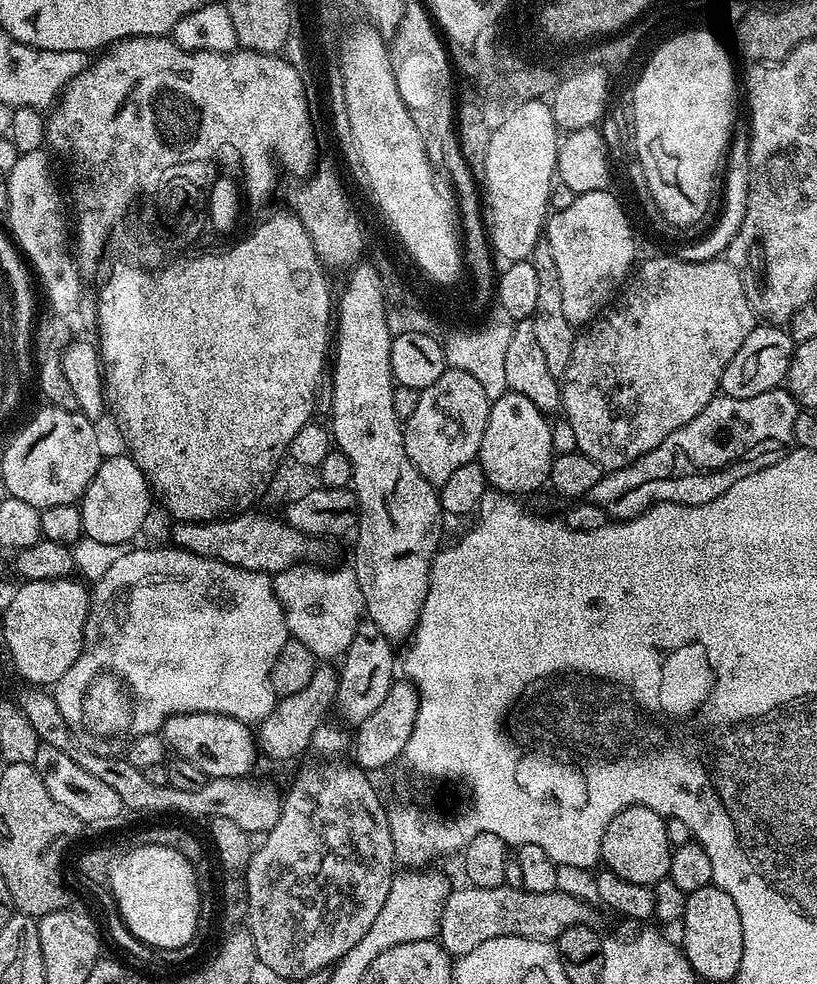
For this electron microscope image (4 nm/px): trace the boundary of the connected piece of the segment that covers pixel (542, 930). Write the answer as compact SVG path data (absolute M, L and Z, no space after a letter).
M509 884L492 888L463 887L449 893L440 915L438 933L438 942L456 958L465 956L491 938L528 937L552 942L572 925L589 925L593 921L591 905L558 889L535 893Z

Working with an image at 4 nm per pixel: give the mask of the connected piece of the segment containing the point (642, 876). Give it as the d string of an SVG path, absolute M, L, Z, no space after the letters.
M631 804L619 812L606 826L600 842L600 859L607 871L626 878L626 882L638 882L649 886L665 879L671 870L673 849L666 838L665 817L641 804Z

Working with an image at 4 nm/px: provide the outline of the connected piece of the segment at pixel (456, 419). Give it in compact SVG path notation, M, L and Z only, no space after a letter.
M457 368L445 370L438 382L430 382L430 386L419 389L419 394L414 414L402 424L404 445L418 474L422 474L426 482L438 486L448 481L461 466L479 457L490 402L482 382Z

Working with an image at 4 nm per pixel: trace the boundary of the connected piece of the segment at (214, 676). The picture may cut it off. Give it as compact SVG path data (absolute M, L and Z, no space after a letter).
M133 547L130 554L125 554L115 562L100 580L95 581L88 601L88 621L84 627L84 649L78 654L74 666L62 674L62 678L54 685L54 697L68 726L76 734L88 740L123 740L159 733L164 724L178 714L191 712L213 712L233 716L235 720L259 722L274 710L277 702L276 692L270 682L270 672L274 660L278 658L278 650L290 638L288 623L284 621L284 611L276 590L272 585L272 576L266 572L251 572L245 568L228 565L226 562L200 557L198 554L185 552L181 548Z

